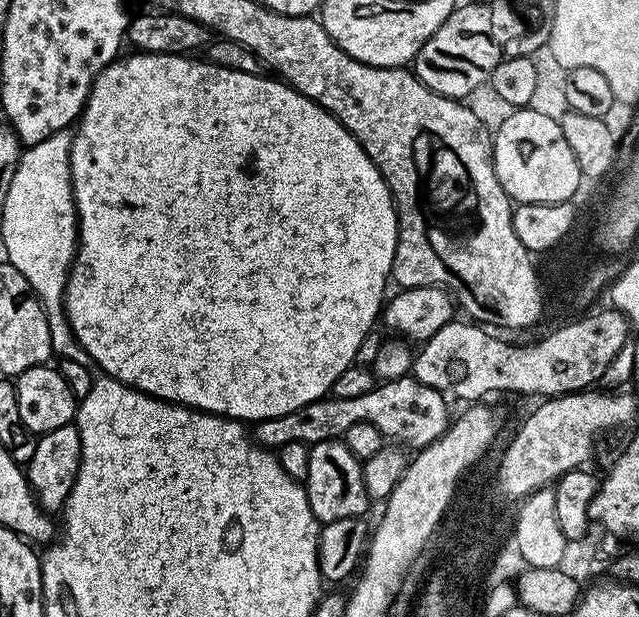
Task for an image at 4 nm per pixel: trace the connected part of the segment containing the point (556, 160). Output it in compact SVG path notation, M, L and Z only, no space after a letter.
M517 107L513 113L492 134L493 166L495 175L510 201L522 205L558 205L564 201L572 202L579 181L582 177L579 163L575 163L575 155L563 139L561 122L556 116L548 117L534 107Z

